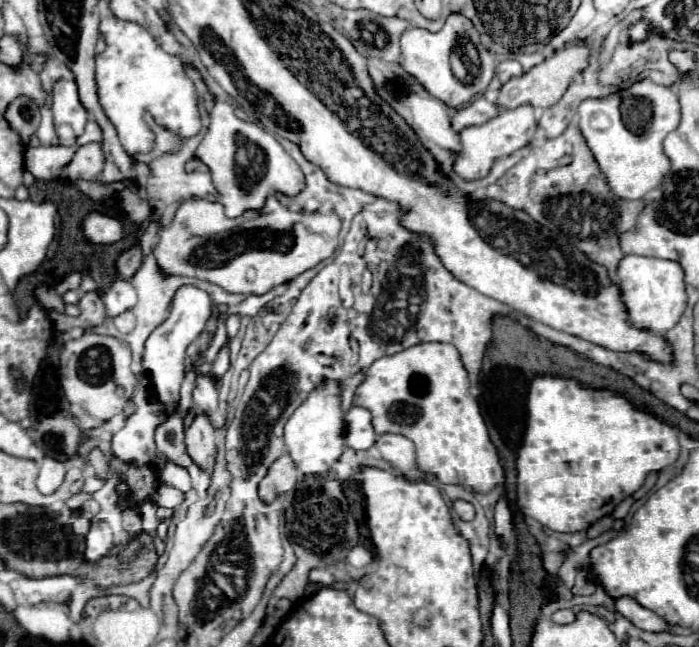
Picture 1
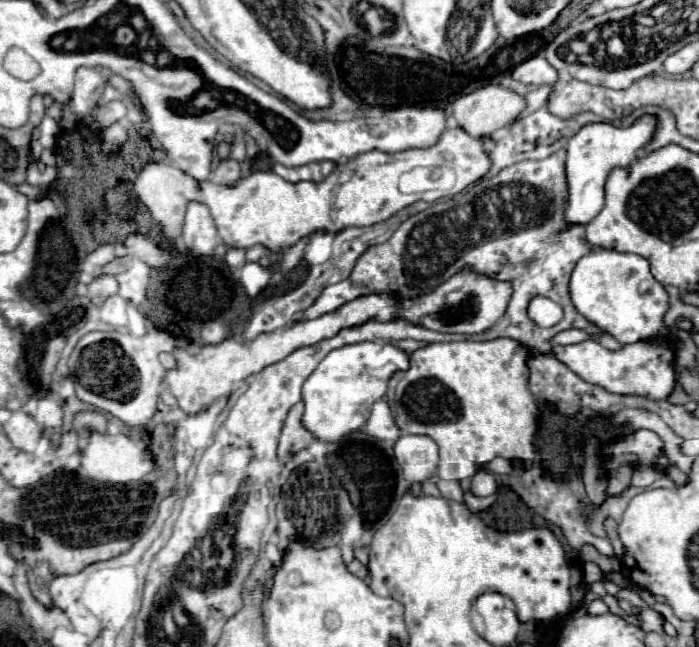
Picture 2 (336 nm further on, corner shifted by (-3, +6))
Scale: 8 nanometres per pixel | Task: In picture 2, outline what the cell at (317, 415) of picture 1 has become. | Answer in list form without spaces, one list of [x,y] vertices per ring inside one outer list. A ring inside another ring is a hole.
[[[360,342],[332,350],[302,386],[302,426],[322,442],[340,442],[350,430],[360,430],[370,408],[386,394],[388,378],[396,370],[408,370],[408,356],[390,342]],[[386,368],[386,380],[382,370]]]

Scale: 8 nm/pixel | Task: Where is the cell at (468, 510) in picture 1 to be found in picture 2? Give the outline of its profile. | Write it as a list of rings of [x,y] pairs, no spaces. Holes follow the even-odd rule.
[[[480,470],[474,478],[472,478],[472,488],[470,492],[474,496],[490,496],[490,494],[496,494],[496,482],[494,482],[494,476],[488,474],[486,470]]]

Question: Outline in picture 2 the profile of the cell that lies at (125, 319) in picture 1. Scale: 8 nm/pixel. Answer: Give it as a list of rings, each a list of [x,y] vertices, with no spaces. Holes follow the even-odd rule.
[[[112,296],[106,300],[106,304],[102,306],[102,320],[106,320],[108,324],[114,326],[126,326],[128,324],[128,316],[126,316],[126,308],[120,296]]]

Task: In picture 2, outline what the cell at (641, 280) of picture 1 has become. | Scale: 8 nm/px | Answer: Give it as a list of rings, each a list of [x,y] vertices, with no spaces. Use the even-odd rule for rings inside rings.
[[[594,250],[586,254],[572,272],[570,296],[582,316],[622,344],[668,334],[664,328],[664,314],[670,308],[668,294],[650,274],[648,260],[638,254],[622,254],[616,250]]]

